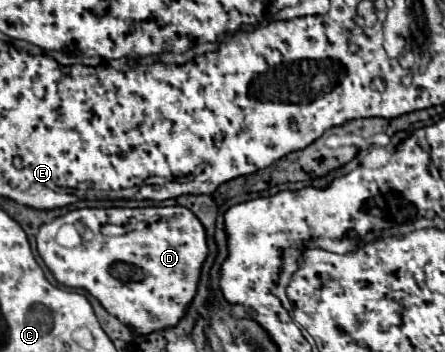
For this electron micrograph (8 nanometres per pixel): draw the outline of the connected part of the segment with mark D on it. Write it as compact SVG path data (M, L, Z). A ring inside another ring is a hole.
M181 205L135 209L85 207L41 225L37 251L59 283L89 291L111 315L143 335L173 327L183 317L197 289L207 243L199 219ZM65 223L93 231L93 239L83 241L75 249L57 245L55 233Z

